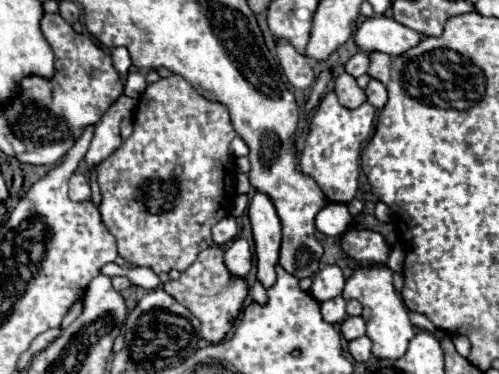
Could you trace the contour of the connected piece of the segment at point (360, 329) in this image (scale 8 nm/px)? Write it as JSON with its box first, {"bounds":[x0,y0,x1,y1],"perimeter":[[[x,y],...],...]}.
{"bounds":[340,316,366,342],"perimeter":[[[348,316],[348,318],[342,322],[340,332],[342,332],[342,336],[344,336],[348,342],[354,340],[354,338],[360,338],[360,336],[366,334],[364,320],[362,320],[360,316]]]}

